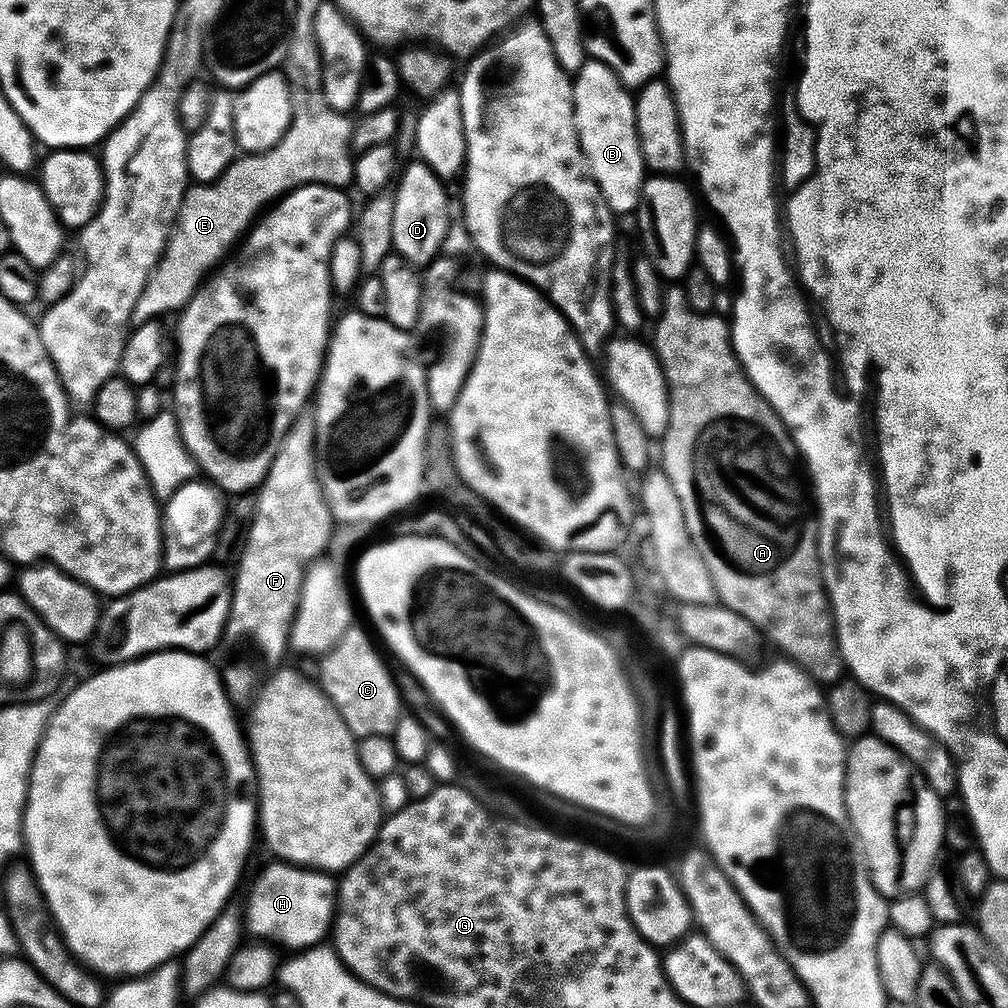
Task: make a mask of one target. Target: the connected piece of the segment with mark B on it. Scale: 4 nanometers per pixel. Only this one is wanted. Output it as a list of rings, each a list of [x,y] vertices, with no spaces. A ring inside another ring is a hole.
[[[588,58],[574,76],[572,113],[574,114],[576,137],[584,155],[584,162],[588,166],[588,173],[591,174],[592,181],[598,186],[603,203],[613,214],[635,213],[640,203],[640,192],[644,188],[646,169],[636,133],[636,105],[633,93],[621,84],[614,70],[610,70],[610,66],[606,66],[601,60]]]

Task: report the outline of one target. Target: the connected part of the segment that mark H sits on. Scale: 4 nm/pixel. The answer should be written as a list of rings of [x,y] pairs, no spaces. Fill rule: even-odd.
[[[271,862],[260,872],[248,896],[244,924],[249,937],[294,950],[319,945],[329,935],[338,903],[338,884],[327,872],[302,868],[287,862]]]

